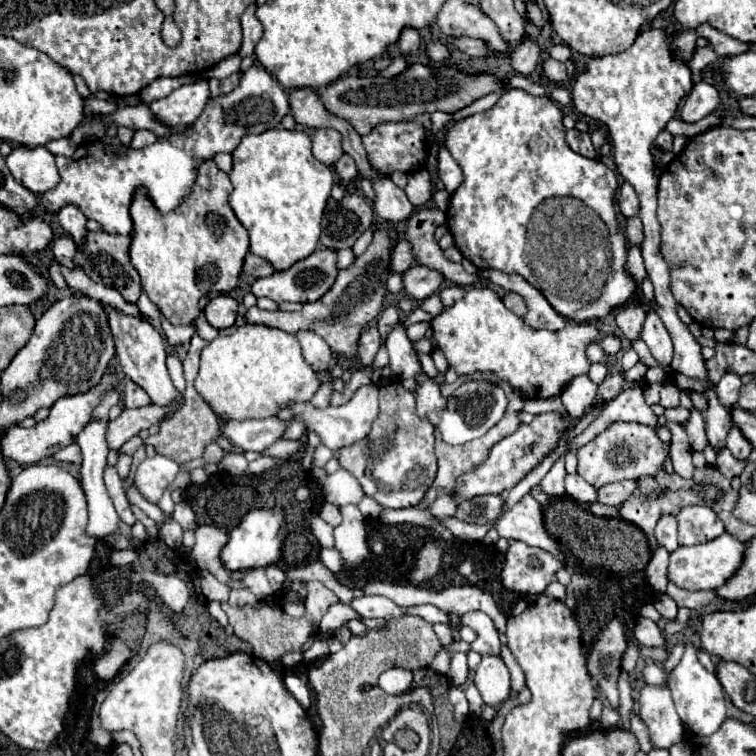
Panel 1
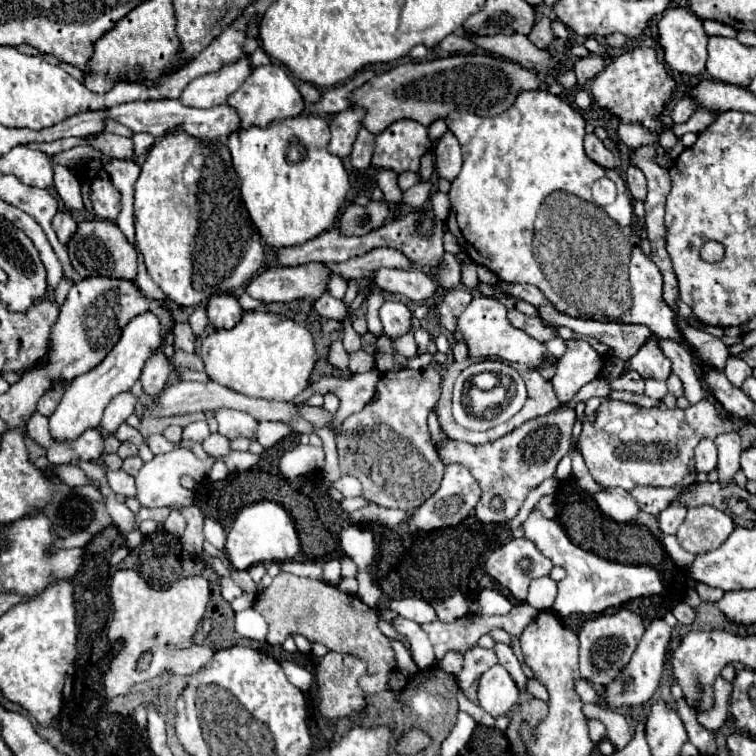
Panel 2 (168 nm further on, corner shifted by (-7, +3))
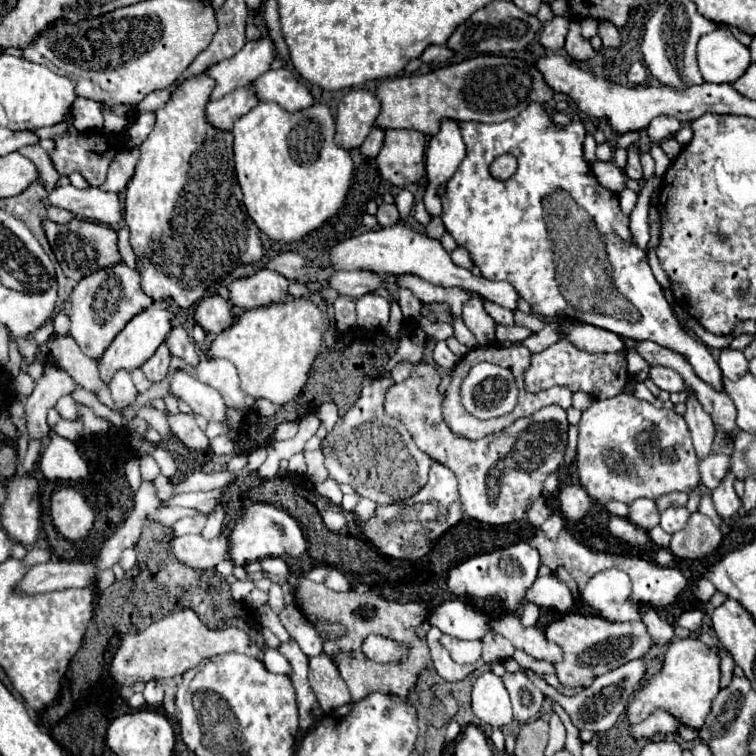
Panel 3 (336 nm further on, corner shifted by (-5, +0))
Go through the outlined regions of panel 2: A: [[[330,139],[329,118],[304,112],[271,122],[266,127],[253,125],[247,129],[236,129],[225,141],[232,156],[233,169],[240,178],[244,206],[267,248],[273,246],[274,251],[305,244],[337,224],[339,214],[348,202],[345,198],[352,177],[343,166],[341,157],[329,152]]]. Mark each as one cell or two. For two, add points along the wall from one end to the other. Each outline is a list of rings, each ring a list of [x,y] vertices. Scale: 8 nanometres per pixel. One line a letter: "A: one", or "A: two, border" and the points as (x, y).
A: one

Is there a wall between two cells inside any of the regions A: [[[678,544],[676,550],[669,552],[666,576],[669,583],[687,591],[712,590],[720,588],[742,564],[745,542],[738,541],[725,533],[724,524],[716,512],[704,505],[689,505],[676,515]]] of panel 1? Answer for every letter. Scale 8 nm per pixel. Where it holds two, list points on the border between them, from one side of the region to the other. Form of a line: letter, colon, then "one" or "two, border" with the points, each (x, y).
A: two, border (724, 533), (705, 542), (682, 544), (679, 546)

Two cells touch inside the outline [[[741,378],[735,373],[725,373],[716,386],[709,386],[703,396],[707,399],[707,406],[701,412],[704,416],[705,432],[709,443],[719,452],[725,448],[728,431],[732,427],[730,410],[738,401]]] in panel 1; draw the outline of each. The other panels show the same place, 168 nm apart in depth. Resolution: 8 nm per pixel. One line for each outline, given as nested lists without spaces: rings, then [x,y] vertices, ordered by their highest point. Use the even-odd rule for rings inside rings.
[[[725,373],[721,377],[720,382],[717,382],[715,386],[716,397],[719,398],[719,402],[729,411],[732,410],[732,406],[736,406],[740,387],[742,387],[741,378],[735,375],[735,373]]]
[[[715,386],[704,390],[703,396],[707,399],[707,406],[701,412],[701,416],[704,416],[706,436],[713,448],[719,452],[720,448],[725,448],[725,440],[733,424],[731,414],[716,397]]]

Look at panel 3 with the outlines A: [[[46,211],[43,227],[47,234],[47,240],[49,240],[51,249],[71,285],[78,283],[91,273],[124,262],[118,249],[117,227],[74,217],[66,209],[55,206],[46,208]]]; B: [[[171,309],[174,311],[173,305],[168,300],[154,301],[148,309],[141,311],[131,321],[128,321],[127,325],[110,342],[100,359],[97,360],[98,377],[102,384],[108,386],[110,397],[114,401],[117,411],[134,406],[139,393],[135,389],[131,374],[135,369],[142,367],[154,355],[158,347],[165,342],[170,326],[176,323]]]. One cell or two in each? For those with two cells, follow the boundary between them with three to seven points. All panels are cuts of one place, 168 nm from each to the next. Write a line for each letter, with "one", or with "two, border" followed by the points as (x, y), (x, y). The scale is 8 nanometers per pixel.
A: two, border (75, 217), (66, 224), (59, 224), (45, 218)
B: two, border (130, 374), (124, 370), (118, 371), (112, 377), (108, 386)

